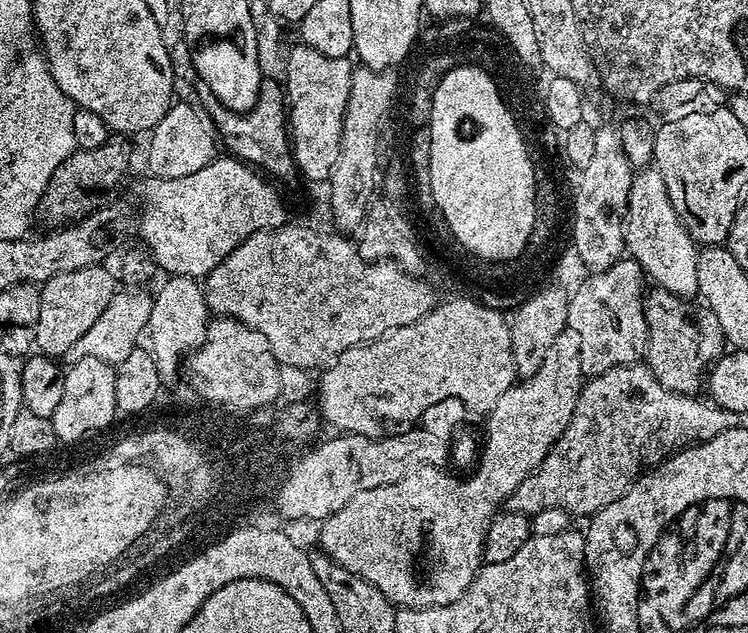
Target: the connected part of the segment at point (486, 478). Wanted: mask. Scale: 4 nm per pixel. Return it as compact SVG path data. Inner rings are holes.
M561 334L554 338L550 350L546 350L536 373L523 377L506 389L486 413L485 420L488 421L484 424L482 451L469 480L451 480L440 473L439 467L428 466L423 469L425 472L421 476L418 471L411 470L393 484L362 490L347 500L337 512L324 517L319 525L319 551L338 562L338 566L361 576L367 584L373 584L393 606L433 608L456 600L472 584L473 577L482 566L488 521L556 444L556 439L572 420L581 387L580 351L576 338L571 334Z

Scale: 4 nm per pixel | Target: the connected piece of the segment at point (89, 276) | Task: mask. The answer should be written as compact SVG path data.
M95 264L89 268L79 268L58 274L50 278L40 288L40 305L38 306L38 326L36 327L35 347L45 356L63 357L94 326L98 314L106 310L112 293L118 284L107 272L107 267Z

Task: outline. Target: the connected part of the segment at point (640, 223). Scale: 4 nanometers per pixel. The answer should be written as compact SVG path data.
M655 166L645 167L632 177L624 242L627 255L640 263L640 269L653 285L665 288L675 296L692 298L697 295L698 245L689 238L688 231L682 226L666 194L662 174Z

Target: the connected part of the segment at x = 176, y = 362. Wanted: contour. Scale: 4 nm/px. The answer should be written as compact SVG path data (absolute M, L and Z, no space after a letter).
M168 276L160 289L155 289L152 297L152 309L146 329L146 340L161 377L168 378L172 371L181 367L182 361L188 353L204 343L208 335L210 313L204 301L204 291L191 276Z

